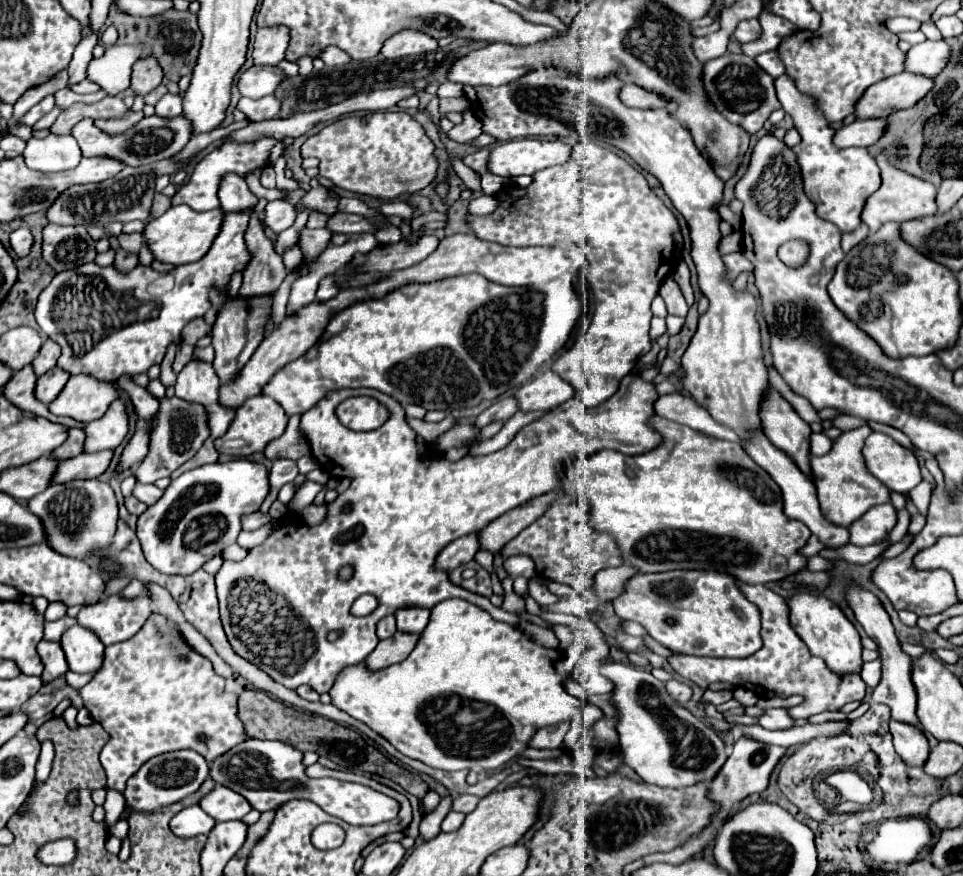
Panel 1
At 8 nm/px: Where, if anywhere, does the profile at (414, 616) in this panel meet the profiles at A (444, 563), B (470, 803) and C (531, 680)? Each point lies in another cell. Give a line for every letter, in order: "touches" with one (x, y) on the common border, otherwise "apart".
A: apart
B: apart
C: touches (427, 622)

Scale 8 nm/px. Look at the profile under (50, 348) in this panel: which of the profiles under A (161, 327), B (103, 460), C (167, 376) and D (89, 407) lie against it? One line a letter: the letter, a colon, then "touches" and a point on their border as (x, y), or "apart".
A: touches (59, 347)
B: apart
C: apart
D: apart

